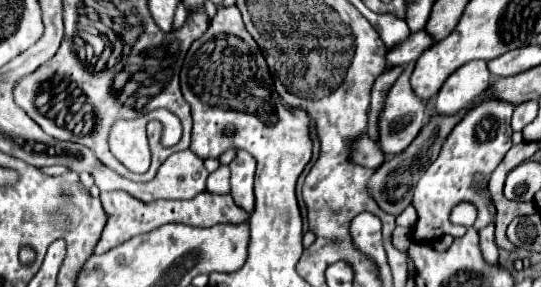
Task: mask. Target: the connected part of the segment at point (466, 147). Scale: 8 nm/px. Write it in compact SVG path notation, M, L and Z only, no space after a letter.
M485 89L481 97L475 101L475 105L463 115L463 121L459 121L459 125L455 125L455 129L447 135L447 141L443 143L439 157L423 173L413 195L413 205L419 215L413 229L413 241L419 241L419 243L435 241L445 233L453 237L463 237L467 227L449 223L451 209L461 201L471 201L473 205L477 205L479 209L479 215L475 221L477 231L481 231L483 227L495 221L497 209L493 201L483 201L483 197L475 197L475 193L471 193L471 177L475 177L475 173L491 175L495 167L501 163L501 159L505 157L505 153L511 149L509 121L511 121L513 109L515 107L507 105L507 101L495 101L493 97L487 97L487 89Z

